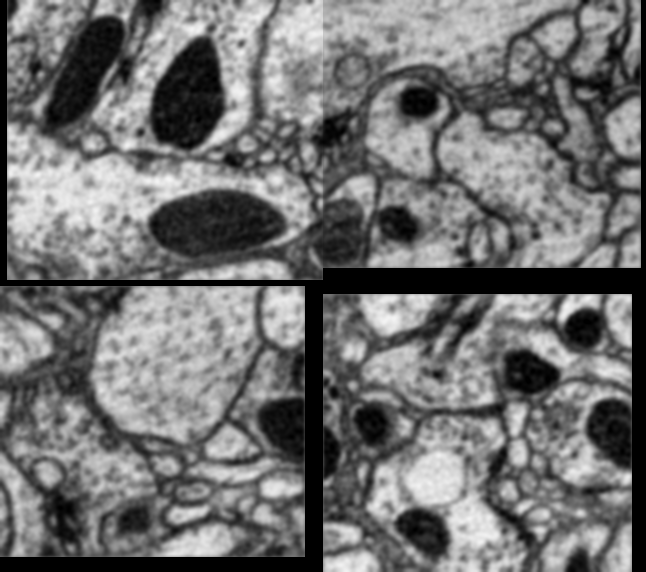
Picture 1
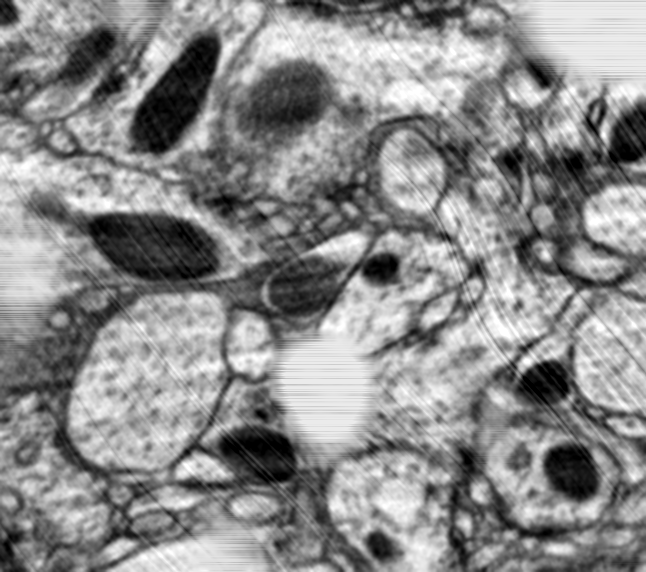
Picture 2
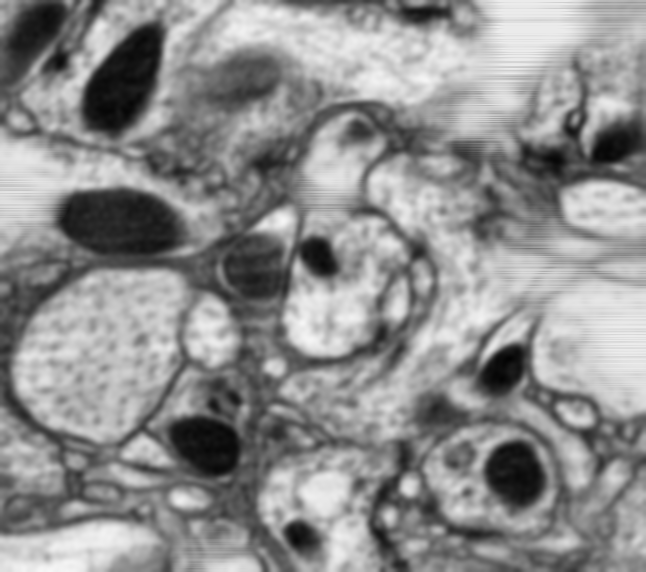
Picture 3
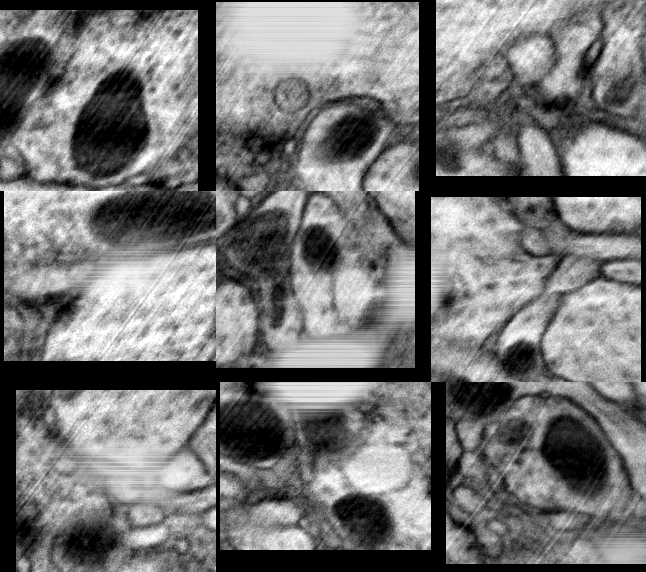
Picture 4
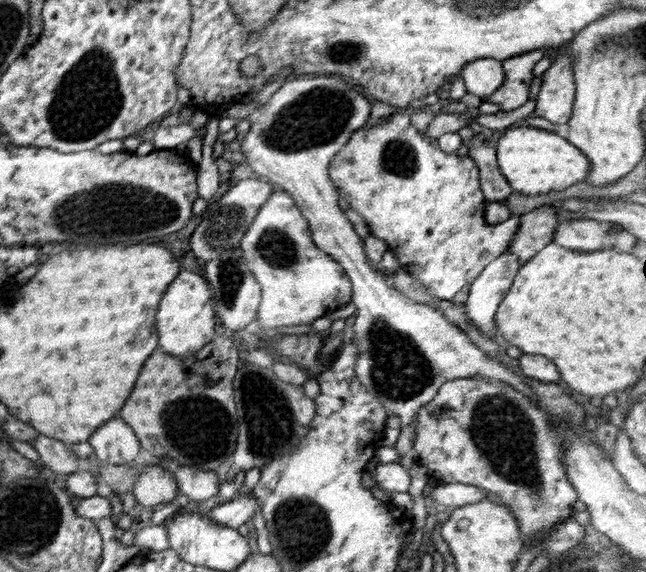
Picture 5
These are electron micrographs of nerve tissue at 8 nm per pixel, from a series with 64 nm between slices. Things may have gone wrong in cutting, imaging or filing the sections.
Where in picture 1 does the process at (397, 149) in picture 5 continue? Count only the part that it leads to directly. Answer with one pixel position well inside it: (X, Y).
(518, 175)

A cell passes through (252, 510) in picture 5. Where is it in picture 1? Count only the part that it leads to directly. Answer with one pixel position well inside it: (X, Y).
(332, 536)

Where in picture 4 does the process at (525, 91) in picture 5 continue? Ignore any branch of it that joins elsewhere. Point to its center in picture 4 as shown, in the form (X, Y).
(572, 40)

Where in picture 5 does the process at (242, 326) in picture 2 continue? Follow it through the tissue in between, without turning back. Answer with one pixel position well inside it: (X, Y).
(185, 315)

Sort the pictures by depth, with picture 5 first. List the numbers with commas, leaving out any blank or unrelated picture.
5, 4, 1, 3, 2

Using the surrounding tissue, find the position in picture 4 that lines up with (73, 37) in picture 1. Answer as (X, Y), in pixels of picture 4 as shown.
(1, 55)

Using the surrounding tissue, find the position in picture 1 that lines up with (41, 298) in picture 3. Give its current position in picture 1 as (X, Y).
(112, 298)

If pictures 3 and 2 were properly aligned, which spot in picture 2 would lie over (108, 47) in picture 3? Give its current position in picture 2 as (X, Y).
(163, 66)

